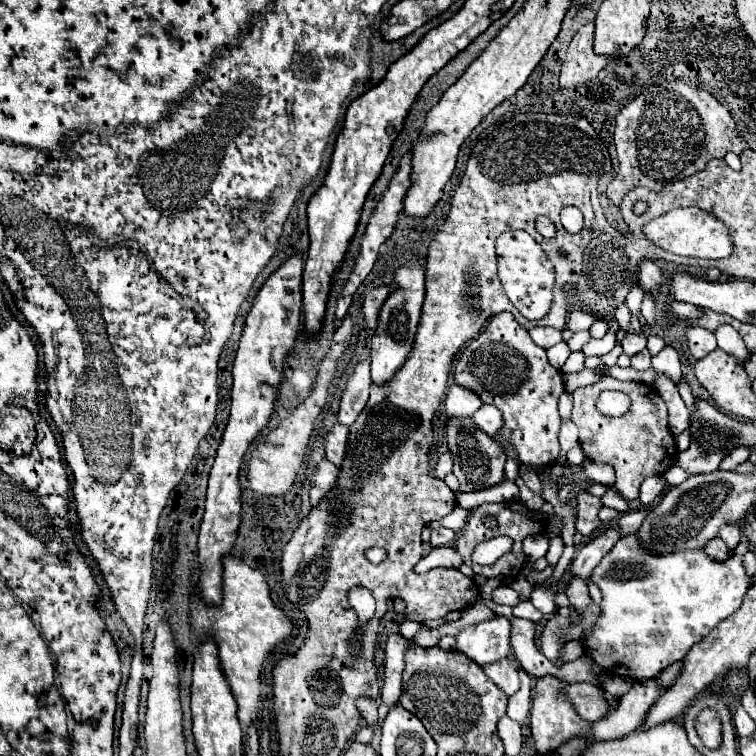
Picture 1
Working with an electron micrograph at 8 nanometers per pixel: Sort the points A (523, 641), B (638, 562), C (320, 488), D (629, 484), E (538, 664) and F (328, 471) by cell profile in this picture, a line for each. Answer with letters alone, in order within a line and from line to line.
A E
B
C F
D

